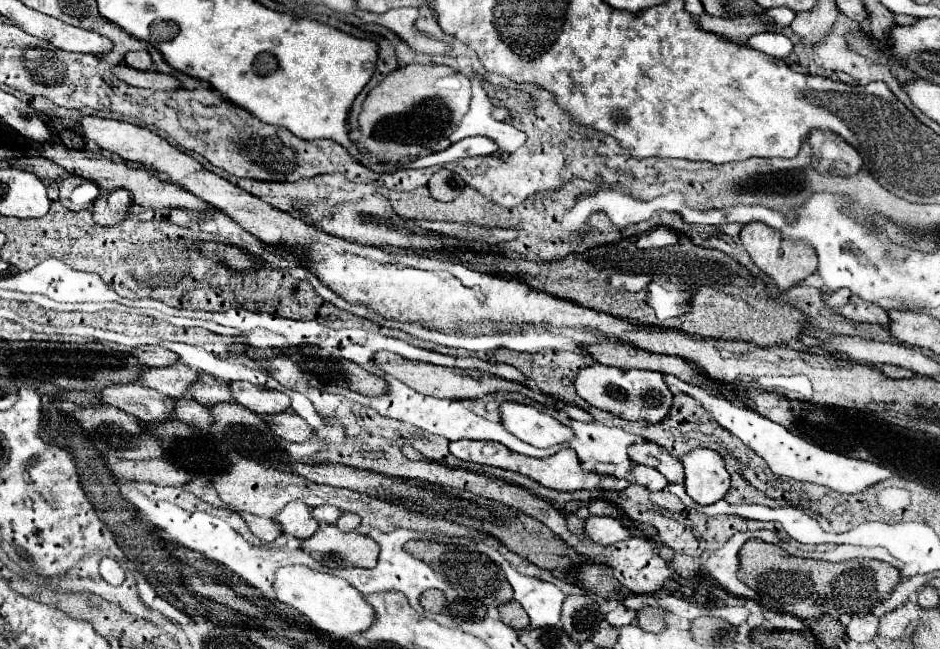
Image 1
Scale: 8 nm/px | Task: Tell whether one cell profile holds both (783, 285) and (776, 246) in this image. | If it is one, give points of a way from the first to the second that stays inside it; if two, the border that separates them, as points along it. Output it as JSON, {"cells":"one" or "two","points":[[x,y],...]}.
{"cells":"one","points":[[775,263]]}

